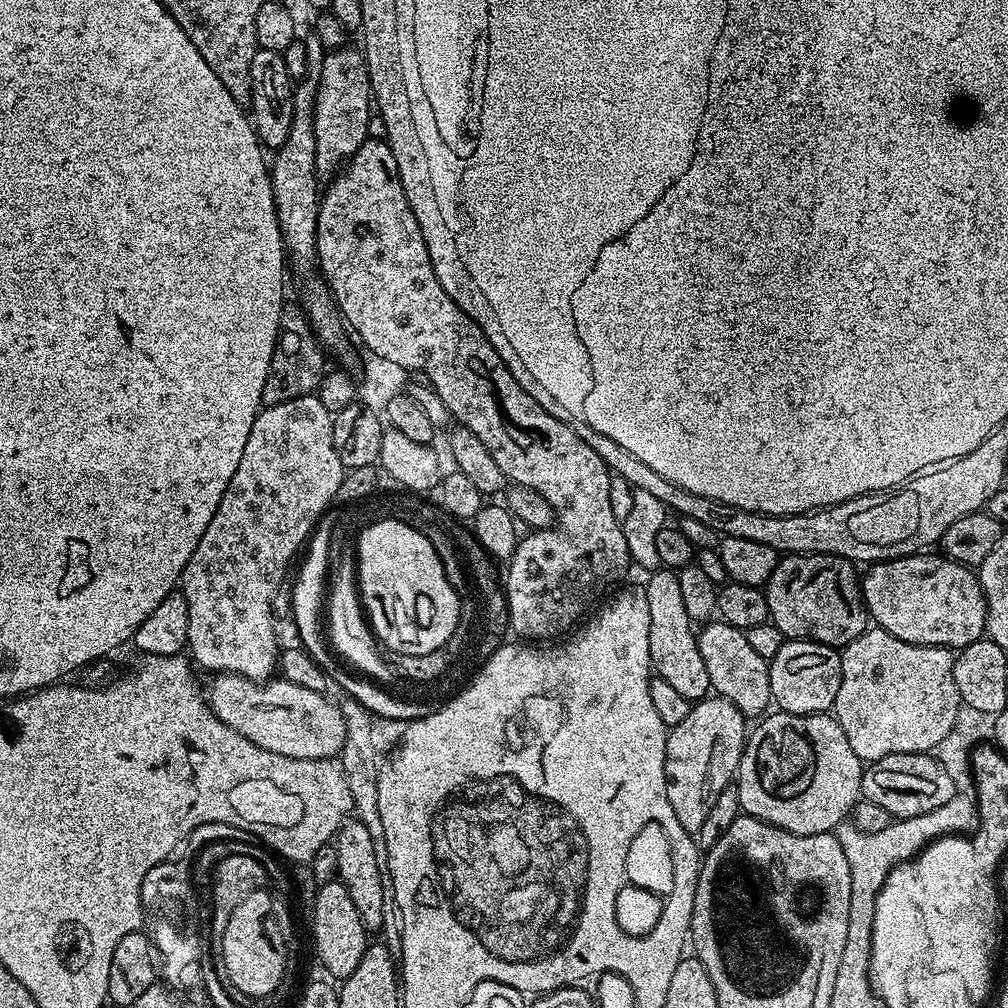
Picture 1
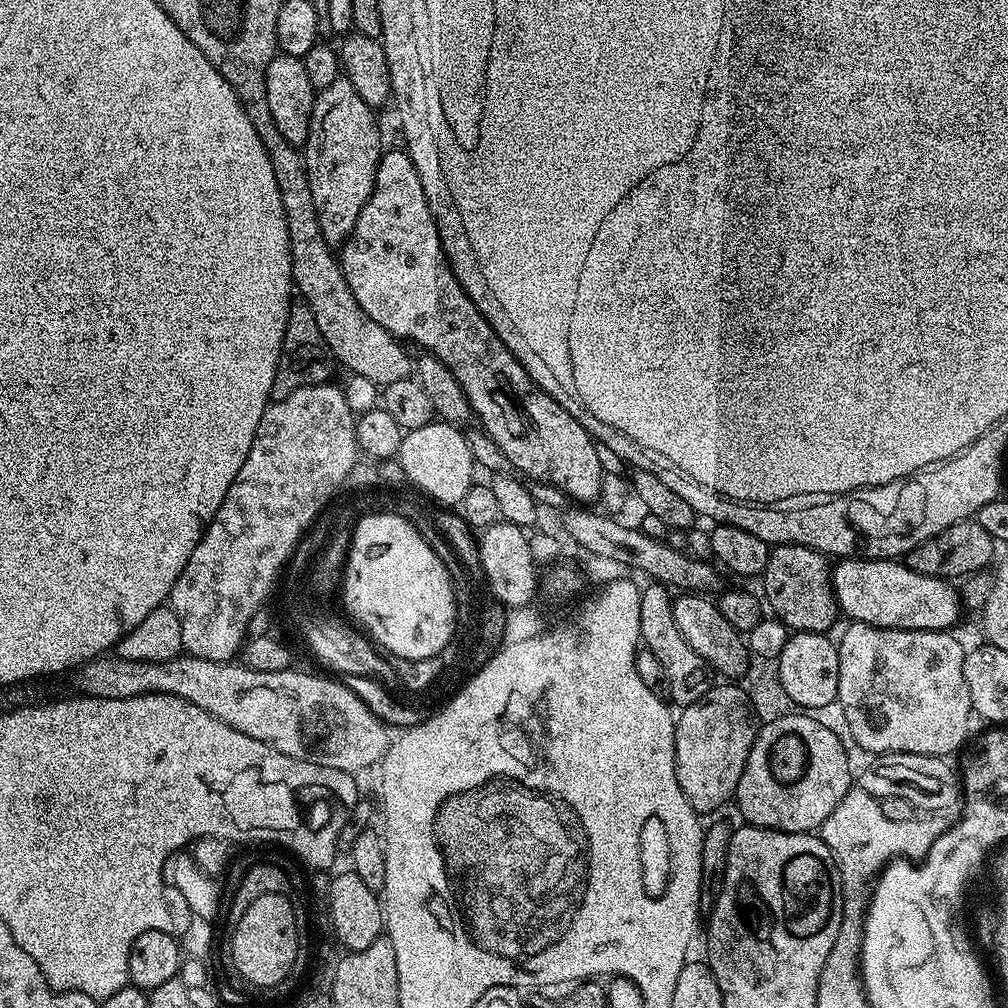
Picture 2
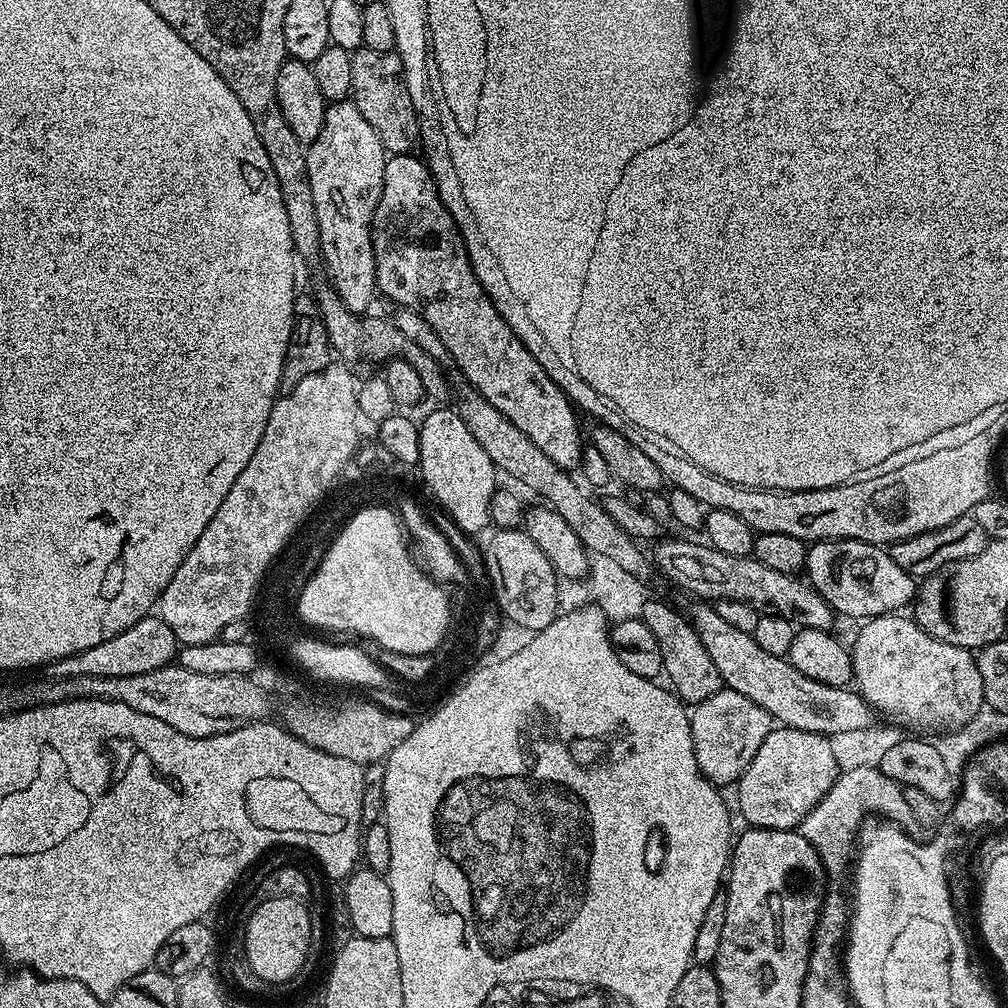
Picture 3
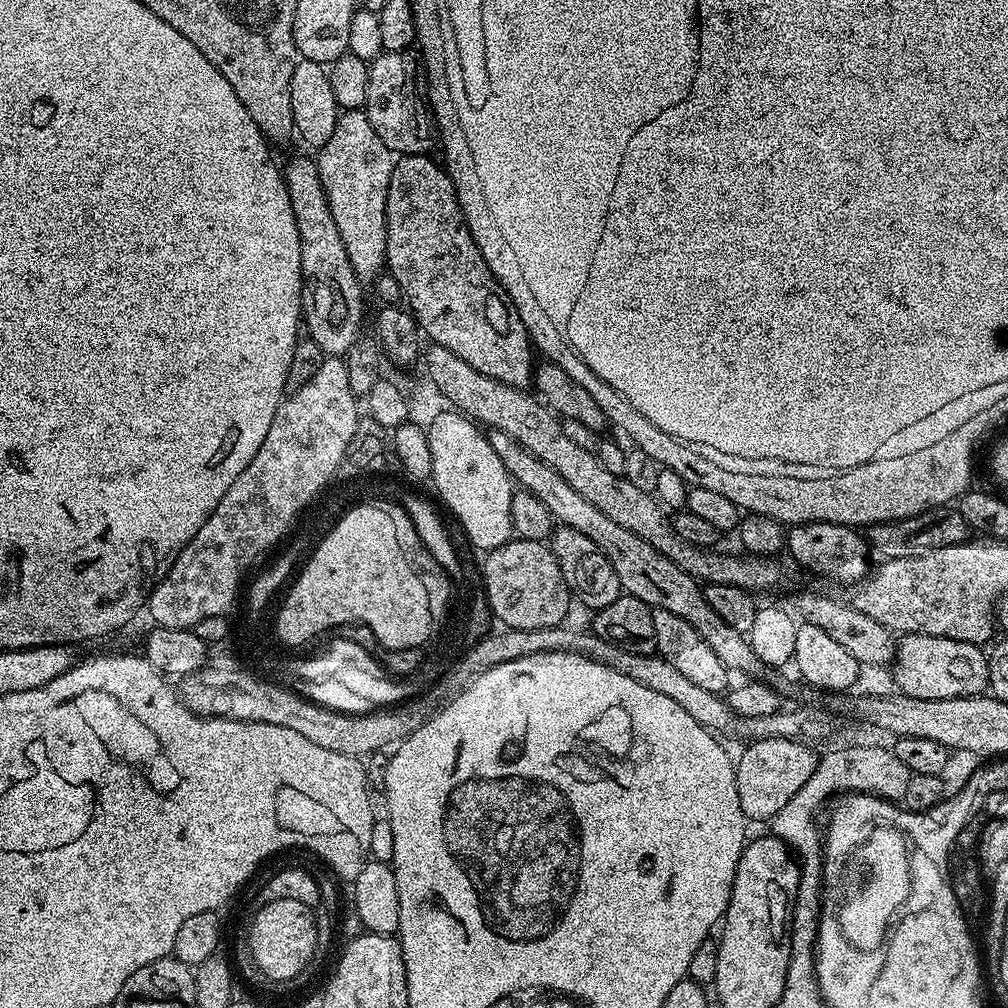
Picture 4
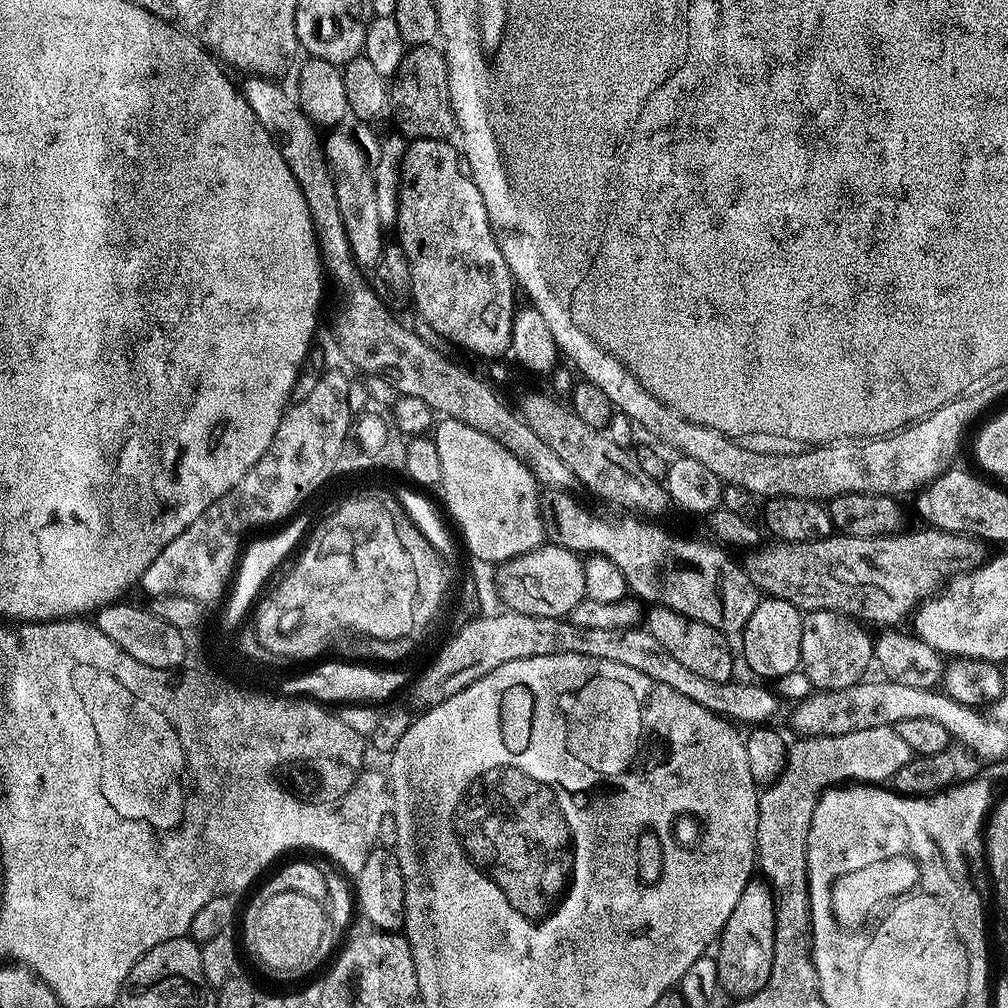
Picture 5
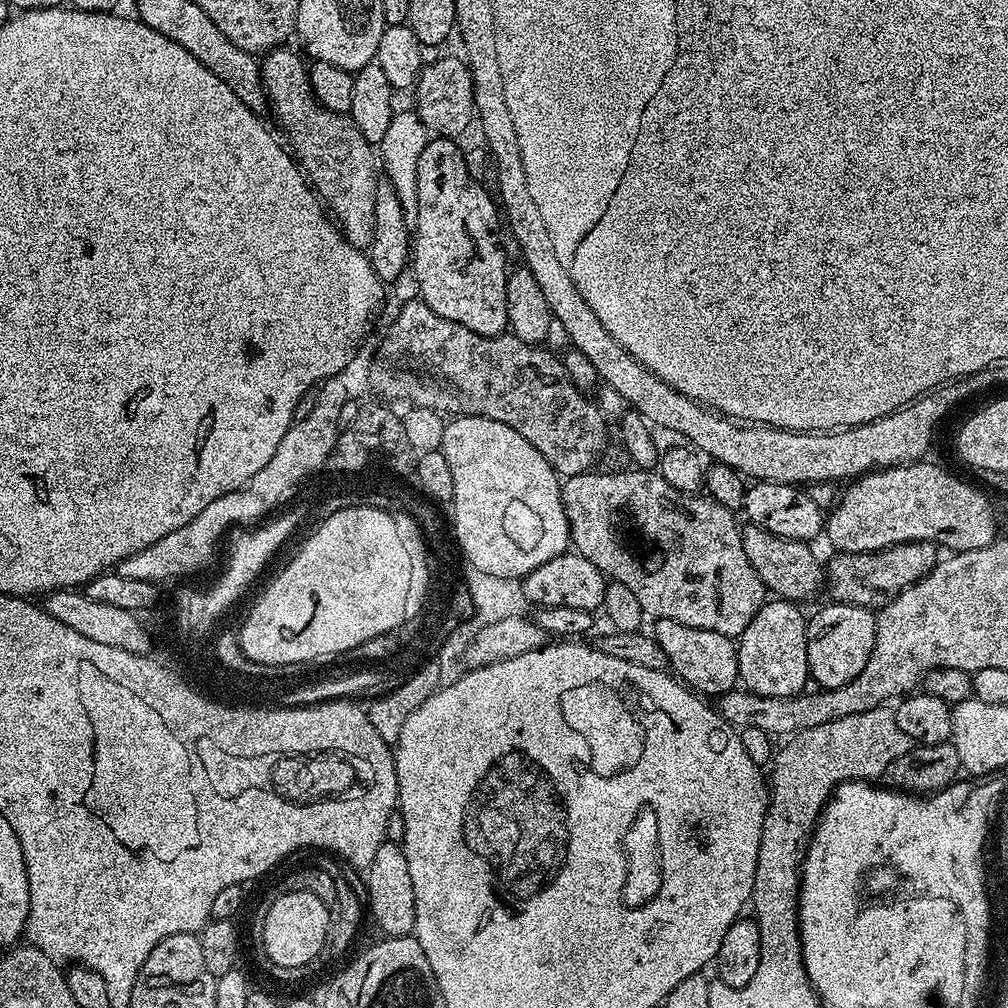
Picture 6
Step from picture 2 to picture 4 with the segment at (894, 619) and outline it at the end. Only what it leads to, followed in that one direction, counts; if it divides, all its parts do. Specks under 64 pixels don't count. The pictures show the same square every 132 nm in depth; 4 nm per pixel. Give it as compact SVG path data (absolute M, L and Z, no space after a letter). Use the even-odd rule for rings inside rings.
M814 522L813 524L797 524L786 532L786 552L792 555L804 568L833 580L836 584L855 586L869 575L870 545L857 529L847 528L841 524L830 522Z

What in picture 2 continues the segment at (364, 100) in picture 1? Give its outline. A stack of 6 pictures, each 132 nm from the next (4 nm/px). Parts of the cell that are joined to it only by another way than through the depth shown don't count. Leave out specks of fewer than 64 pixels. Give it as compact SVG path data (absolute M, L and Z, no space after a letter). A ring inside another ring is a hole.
M337 78L330 86L319 89L312 102L308 136L302 145L316 221L329 246L343 245L348 239L358 214L376 187L376 166L382 155L380 132L367 102L360 95L346 78Z

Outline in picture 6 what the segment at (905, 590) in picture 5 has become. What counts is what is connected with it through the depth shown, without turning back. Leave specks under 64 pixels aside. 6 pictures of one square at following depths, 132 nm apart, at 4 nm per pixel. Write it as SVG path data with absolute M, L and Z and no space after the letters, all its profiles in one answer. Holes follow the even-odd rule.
M915 540L909 544L896 544L893 548L884 548L881 552L841 552L833 555L832 561L827 561L826 564L826 588L827 591L832 591L831 599L841 604L853 604L854 606L862 606L863 608L870 608L873 610L879 610L892 601L902 590L906 590L910 585L917 584L927 572L932 571L938 563L938 548L933 541L930 540Z

